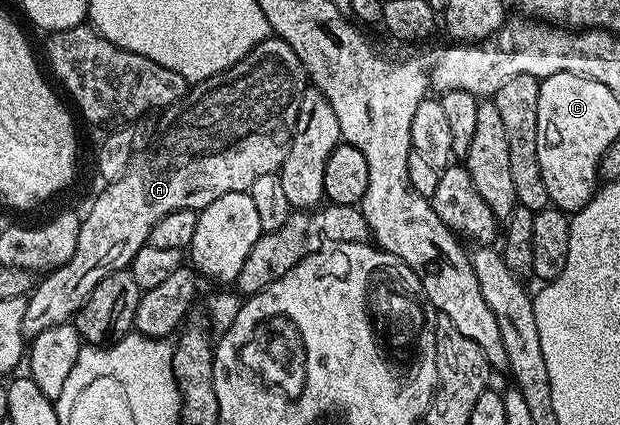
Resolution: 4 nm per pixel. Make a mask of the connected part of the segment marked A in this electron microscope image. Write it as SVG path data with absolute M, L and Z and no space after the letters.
M271 37L260 41L260 45L252 48L249 55L241 59L236 65L229 67L228 70L223 71L221 75L214 75L211 79L205 79L204 81L193 84L180 102L173 103L172 106L165 108L163 115L166 116L162 119L162 132L155 137L154 144L147 151L139 150L135 154L134 160L131 161L126 175L117 179L115 183L105 184L101 188L103 191L95 197L94 204L90 207L90 212L87 215L83 214L81 216L82 224L80 225L80 237L76 241L76 253L72 253L72 257L67 263L60 265L54 271L43 274L37 280L34 290L30 292L26 299L24 325L22 326L23 336L31 341L46 329L52 329L53 326L60 326L62 324L69 324L84 305L84 301L88 301L88 293L92 293L92 289L96 289L96 285L100 285L100 281L104 281L104 277L108 277L117 271L125 271L129 268L130 262L134 260L139 249L149 244L152 225L156 225L156 221L160 221L160 217L164 217L168 213L176 213L176 209L188 209L189 211L199 212L203 207L211 205L212 201L225 194L236 193L237 191L249 191L252 181L256 181L256 177L275 174L281 168L284 157L290 148L290 139L294 136L294 126L296 125L296 113L300 113L300 101L304 97L307 86L308 76L306 70L300 61L300 57L296 57L296 53L292 53L292 45L288 45L284 40L277 37Z

